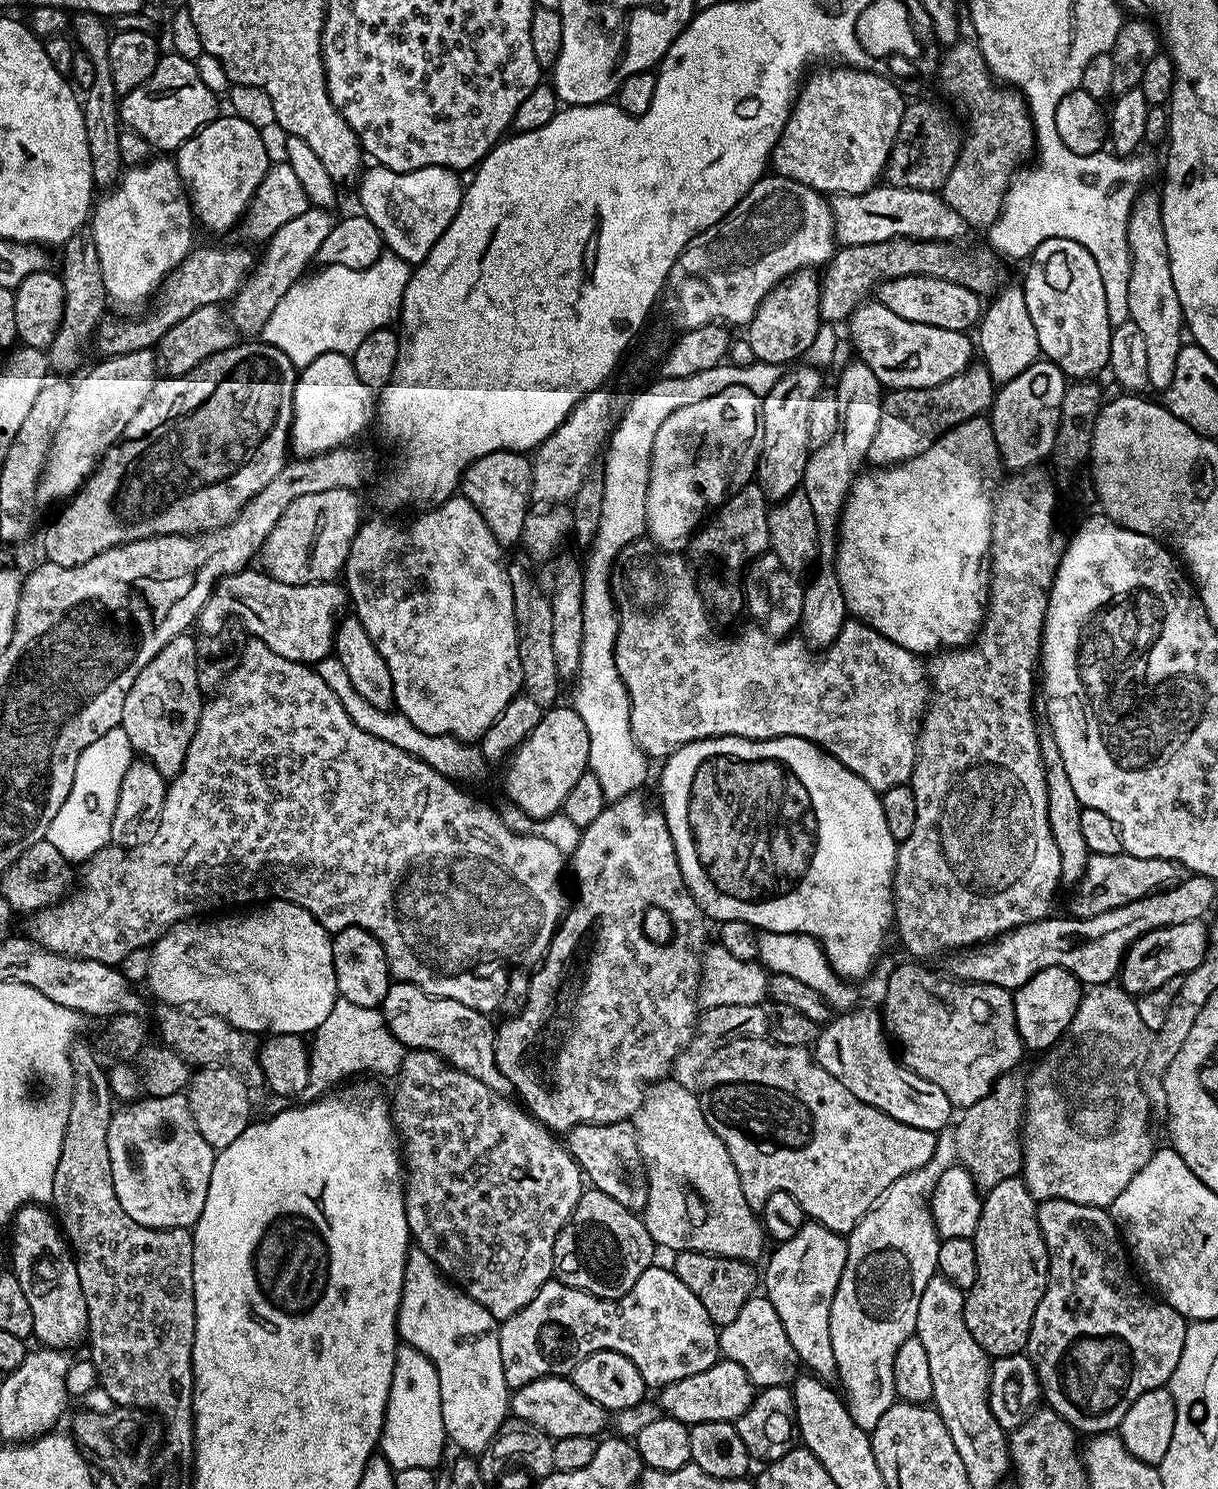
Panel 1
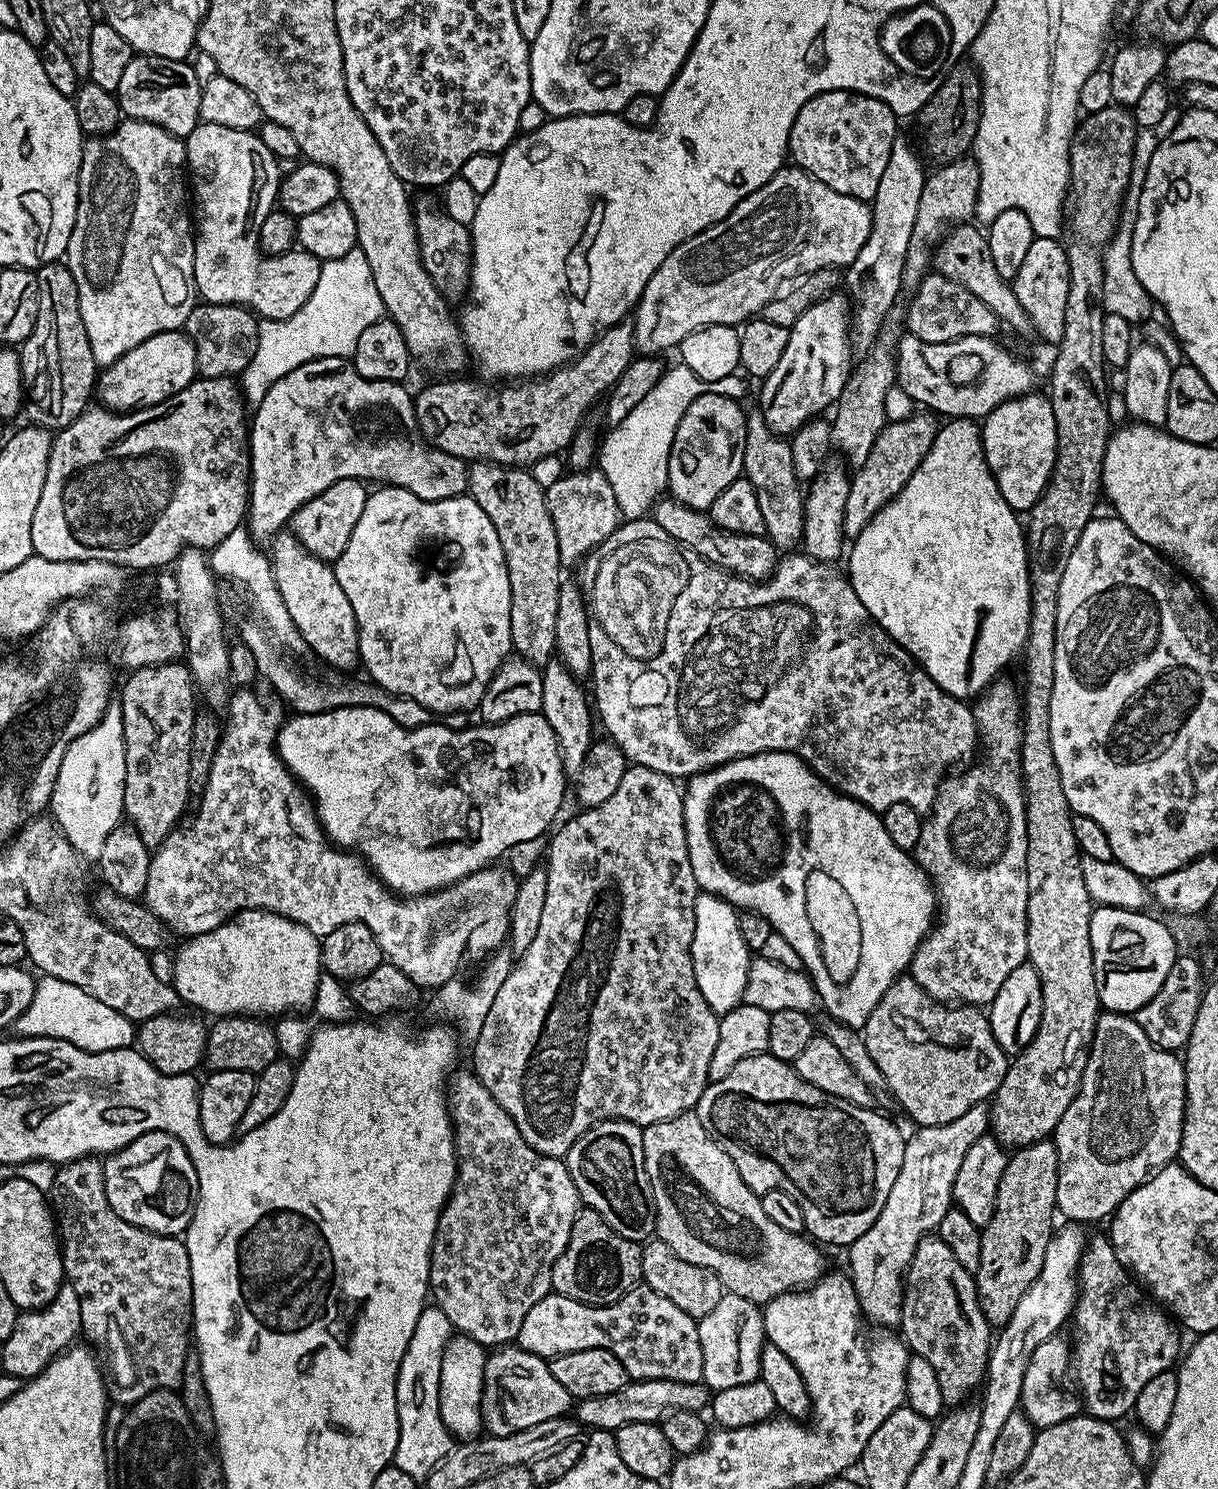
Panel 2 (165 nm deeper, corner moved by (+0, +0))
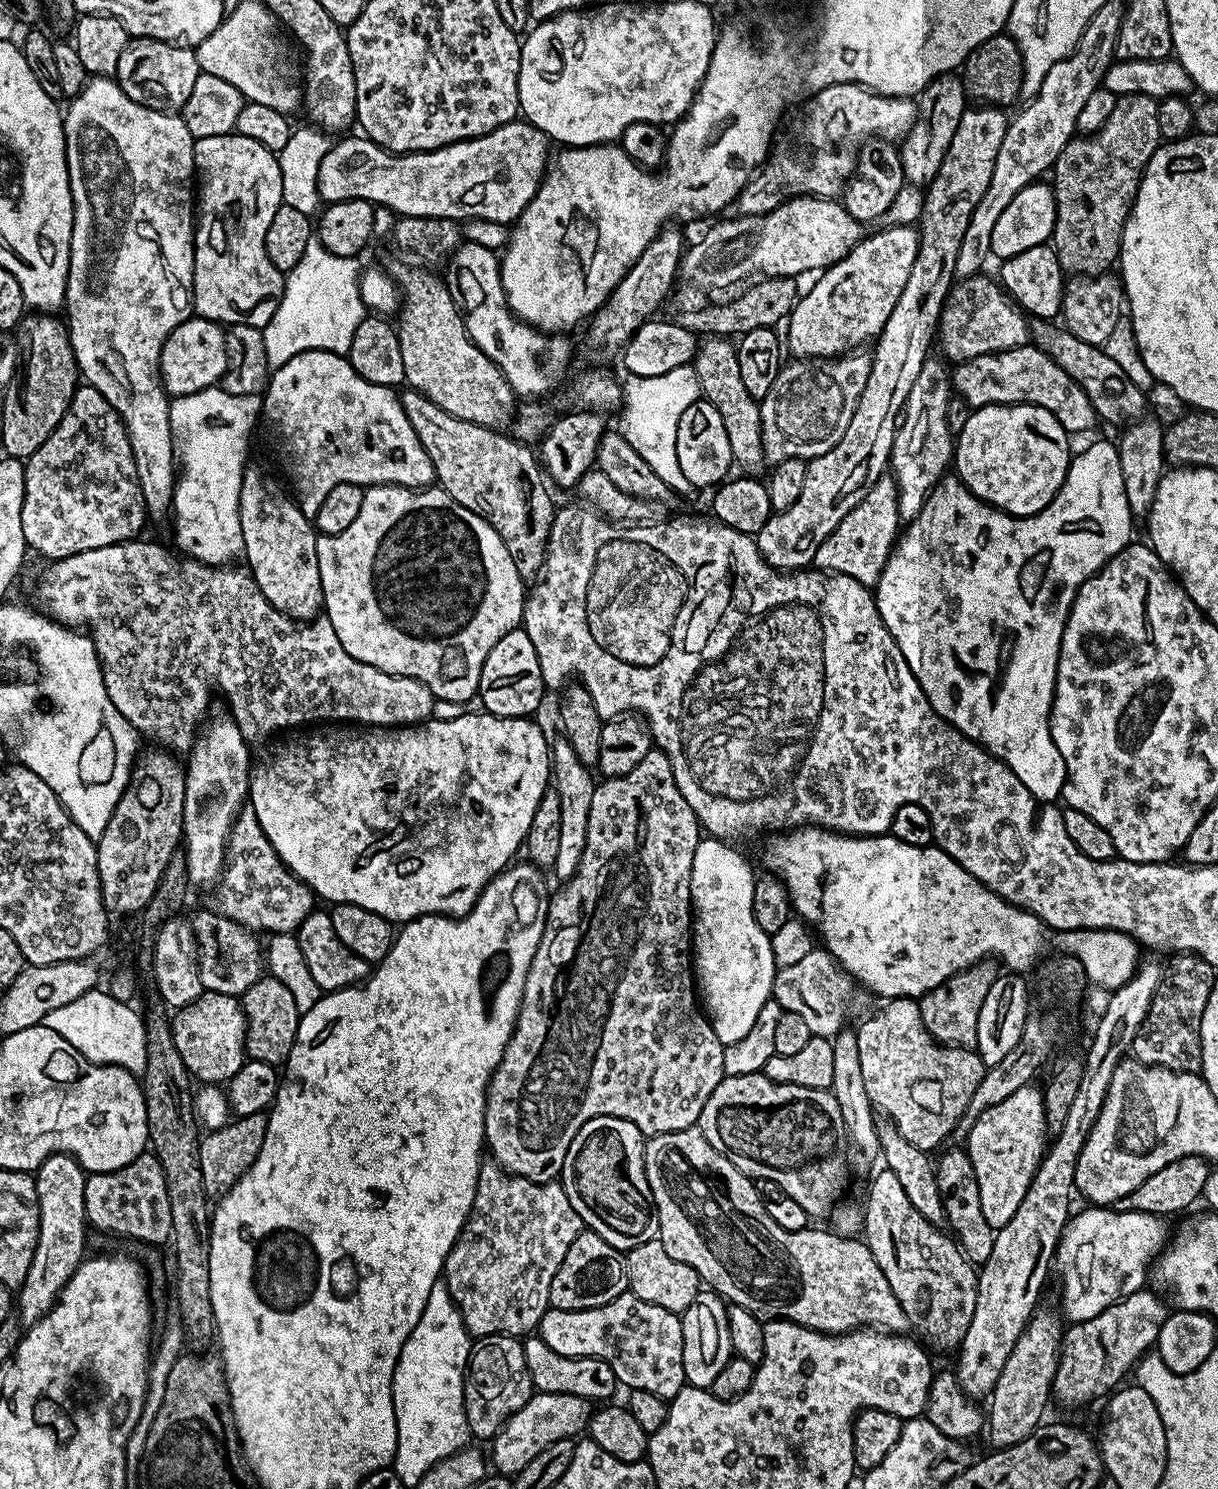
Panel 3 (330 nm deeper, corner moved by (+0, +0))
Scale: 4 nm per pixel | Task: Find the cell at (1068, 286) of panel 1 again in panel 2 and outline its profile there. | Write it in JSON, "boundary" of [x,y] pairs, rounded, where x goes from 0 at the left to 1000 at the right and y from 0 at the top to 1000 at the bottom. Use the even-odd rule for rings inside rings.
{"boundary":[[[851,158],[846,165],[846,169],[842,170],[842,173],[839,175],[839,179],[836,179],[836,184],[833,188],[830,189],[833,197],[836,203],[839,203],[839,208],[846,214],[848,221],[855,223],[864,232],[869,232],[874,220],[875,219],[875,197],[878,197],[878,179],[877,178],[877,171],[874,165],[869,161],[863,161]]]}

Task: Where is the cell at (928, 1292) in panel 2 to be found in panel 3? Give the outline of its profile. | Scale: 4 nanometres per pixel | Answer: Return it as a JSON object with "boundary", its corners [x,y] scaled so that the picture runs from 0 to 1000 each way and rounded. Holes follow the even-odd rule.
{"boundary":[[[723,786],[717,791],[713,807],[709,807],[708,811],[709,832],[721,850],[724,850],[724,856],[727,856],[727,861],[731,861],[746,890],[762,899],[763,906],[787,906],[793,893],[796,893],[796,885],[800,885],[802,855],[799,850],[792,846],[781,829],[774,830],[769,823],[750,813],[734,788]]]}

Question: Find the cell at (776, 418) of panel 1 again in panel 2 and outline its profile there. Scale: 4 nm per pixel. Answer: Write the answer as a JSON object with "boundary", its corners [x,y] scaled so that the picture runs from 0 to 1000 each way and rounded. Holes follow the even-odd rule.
{"boundary":[[[684,197],[677,201],[668,203],[658,213],[647,221],[648,229],[642,237],[642,240],[635,246],[635,248],[626,255],[624,261],[624,272],[622,276],[627,280],[629,286],[638,293],[649,293],[663,282],[672,280],[676,274],[682,275],[690,268],[696,255],[701,250],[700,243],[700,232],[698,230],[698,204],[692,198]]]}

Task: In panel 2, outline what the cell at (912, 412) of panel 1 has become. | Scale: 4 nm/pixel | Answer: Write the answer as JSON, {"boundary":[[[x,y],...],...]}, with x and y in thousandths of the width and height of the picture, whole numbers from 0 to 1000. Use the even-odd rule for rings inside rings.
{"boundary":[[[765,278],[759,279],[762,279],[749,279],[746,282],[736,282],[733,285],[732,283],[727,284],[725,289],[722,289],[718,297],[718,300],[714,300],[714,305],[711,308],[711,310],[705,312],[699,318],[700,326],[698,326],[698,332],[695,333],[695,345],[693,346],[694,361],[702,361],[705,359],[706,357],[716,350],[718,345],[721,345],[721,343],[727,341],[739,331],[741,326],[744,326],[744,324],[747,324],[750,316],[754,316],[754,313],[757,310],[757,308],[760,308],[764,300],[767,300],[767,294],[770,289],[769,280]]]}

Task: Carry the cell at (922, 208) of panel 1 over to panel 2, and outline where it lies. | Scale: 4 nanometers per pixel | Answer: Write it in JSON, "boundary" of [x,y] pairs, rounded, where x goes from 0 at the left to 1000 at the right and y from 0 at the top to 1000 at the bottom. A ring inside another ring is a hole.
{"boundary":[[[789,150],[782,152],[774,159],[770,169],[767,172],[767,180],[771,185],[778,188],[782,188],[787,192],[793,192],[796,197],[800,197],[805,203],[810,203],[813,208],[816,208],[819,216],[824,217],[825,215],[834,223],[848,222],[846,214],[842,208],[839,208],[839,203],[836,203],[830,190],[824,188],[823,184],[819,184],[819,180],[816,179],[816,173],[813,171],[810,158],[800,150]]]}

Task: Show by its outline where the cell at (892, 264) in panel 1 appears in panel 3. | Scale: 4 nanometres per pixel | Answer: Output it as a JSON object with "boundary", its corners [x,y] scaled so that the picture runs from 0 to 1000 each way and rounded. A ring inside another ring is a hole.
{"boundary":[[[626,187],[620,189],[614,195],[611,195],[602,202],[594,204],[583,204],[575,208],[568,210],[557,210],[552,212],[553,216],[565,221],[566,222],[576,226],[589,226],[591,227],[599,227],[611,225],[621,220],[637,220],[646,214],[654,202],[654,197],[645,193],[643,187]]]}

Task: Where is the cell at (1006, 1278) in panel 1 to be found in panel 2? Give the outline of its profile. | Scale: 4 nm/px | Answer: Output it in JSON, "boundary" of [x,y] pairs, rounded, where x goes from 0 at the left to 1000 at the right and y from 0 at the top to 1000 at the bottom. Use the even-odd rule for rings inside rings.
{"boundary":[[[854,766],[851,768],[844,768],[841,771],[833,772],[828,776],[826,786],[823,786],[823,791],[819,795],[818,810],[813,821],[805,828],[806,831],[806,848],[800,856],[801,868],[805,870],[805,879],[812,890],[823,891],[833,882],[839,869],[846,866],[846,864],[852,858],[856,853],[856,848],[859,845],[859,837],[865,831],[864,817],[868,816],[867,803],[869,802],[869,772],[866,766]]]}

